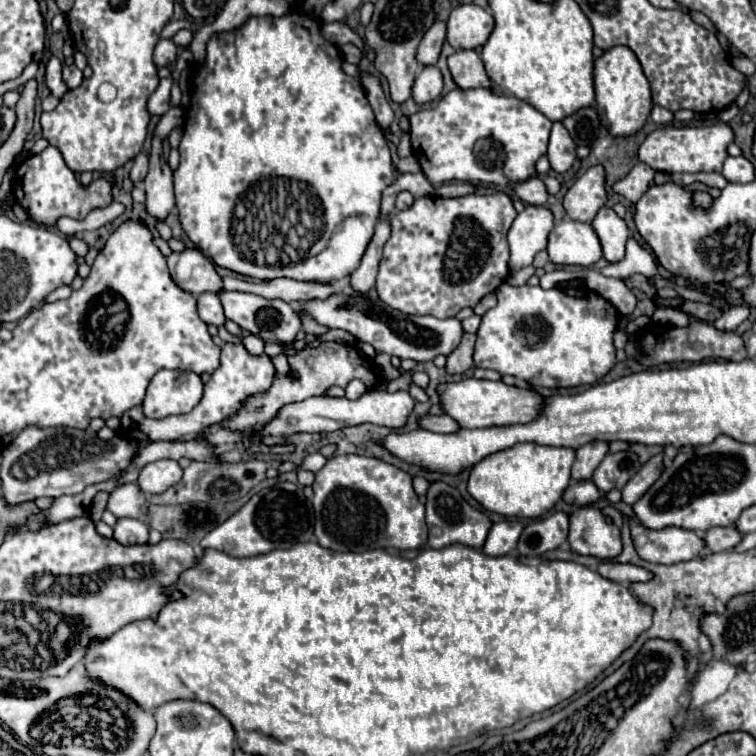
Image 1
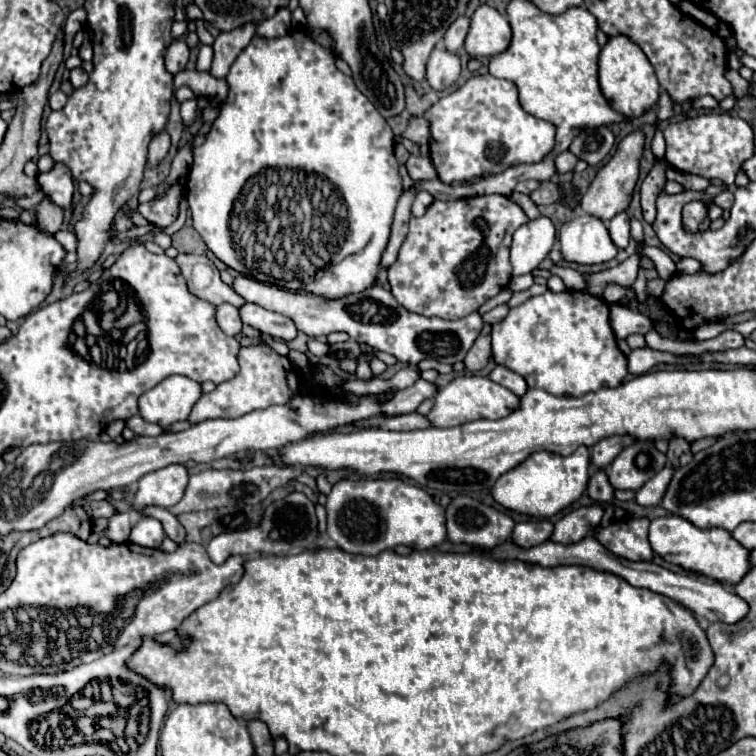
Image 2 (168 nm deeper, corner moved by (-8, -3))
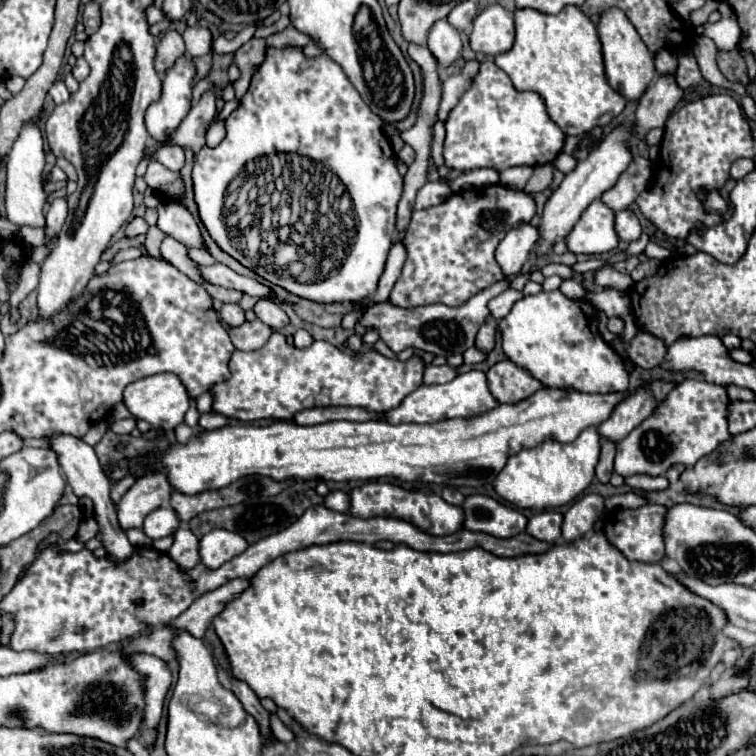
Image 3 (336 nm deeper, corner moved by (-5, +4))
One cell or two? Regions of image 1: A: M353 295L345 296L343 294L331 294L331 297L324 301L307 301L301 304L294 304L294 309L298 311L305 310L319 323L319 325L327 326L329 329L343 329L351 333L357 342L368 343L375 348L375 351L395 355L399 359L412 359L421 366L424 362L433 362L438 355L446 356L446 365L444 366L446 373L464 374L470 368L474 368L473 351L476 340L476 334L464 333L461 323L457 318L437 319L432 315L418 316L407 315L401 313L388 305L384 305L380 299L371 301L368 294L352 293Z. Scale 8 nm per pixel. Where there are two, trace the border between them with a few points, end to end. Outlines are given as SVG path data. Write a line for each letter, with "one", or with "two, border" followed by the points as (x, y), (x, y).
A: two, border (464, 333), (452, 351), (445, 355)

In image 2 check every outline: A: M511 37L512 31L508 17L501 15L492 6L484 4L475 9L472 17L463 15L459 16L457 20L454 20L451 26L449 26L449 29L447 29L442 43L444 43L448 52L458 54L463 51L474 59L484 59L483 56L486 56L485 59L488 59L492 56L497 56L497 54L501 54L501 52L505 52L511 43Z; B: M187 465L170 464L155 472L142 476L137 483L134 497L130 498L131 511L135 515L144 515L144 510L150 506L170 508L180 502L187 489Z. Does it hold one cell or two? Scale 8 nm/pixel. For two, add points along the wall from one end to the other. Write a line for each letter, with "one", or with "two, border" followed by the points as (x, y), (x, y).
A: two, border (470, 17), (468, 32), (463, 42), (463, 50)
B: one

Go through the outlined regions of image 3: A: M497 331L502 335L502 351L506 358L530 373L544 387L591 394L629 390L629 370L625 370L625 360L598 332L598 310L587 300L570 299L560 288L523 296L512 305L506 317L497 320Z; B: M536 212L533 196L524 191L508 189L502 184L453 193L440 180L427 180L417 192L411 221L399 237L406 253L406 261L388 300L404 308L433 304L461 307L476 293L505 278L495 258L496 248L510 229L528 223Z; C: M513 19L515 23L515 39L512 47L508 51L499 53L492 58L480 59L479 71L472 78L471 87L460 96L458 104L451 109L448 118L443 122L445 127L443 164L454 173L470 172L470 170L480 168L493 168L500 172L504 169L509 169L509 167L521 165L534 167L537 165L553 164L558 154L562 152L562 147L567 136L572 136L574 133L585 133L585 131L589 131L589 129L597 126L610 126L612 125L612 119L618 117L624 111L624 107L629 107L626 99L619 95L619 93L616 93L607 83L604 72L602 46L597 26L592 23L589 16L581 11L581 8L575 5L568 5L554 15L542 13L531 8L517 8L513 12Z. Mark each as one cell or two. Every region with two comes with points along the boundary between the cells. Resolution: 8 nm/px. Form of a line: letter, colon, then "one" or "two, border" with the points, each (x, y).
A: one
B: two, border (453, 194), (450, 194), (438, 204), (413, 210)
C: two, border (490, 58), (505, 72), (516, 89), (535, 92), (542, 99), (547, 116), (567, 135)

